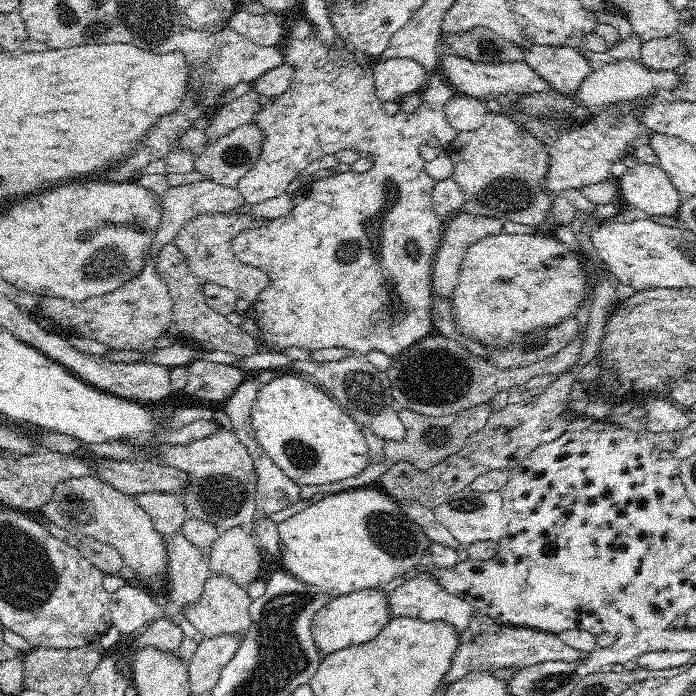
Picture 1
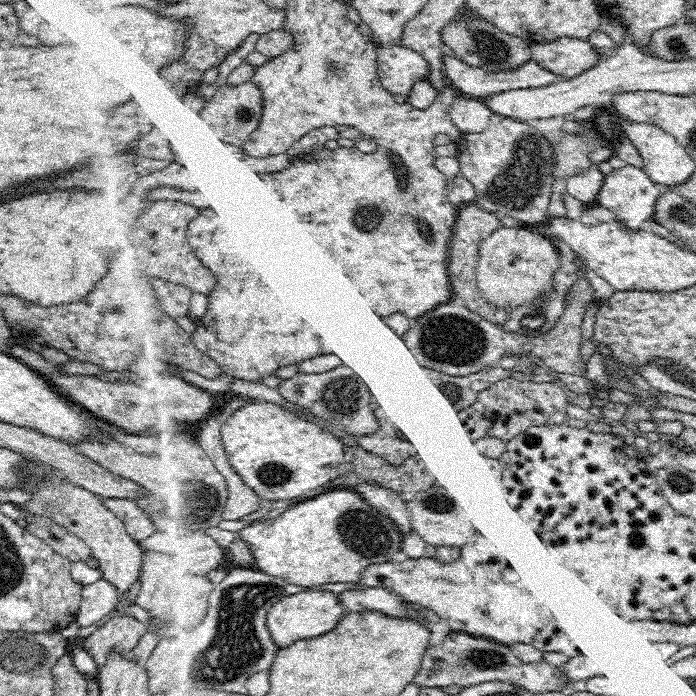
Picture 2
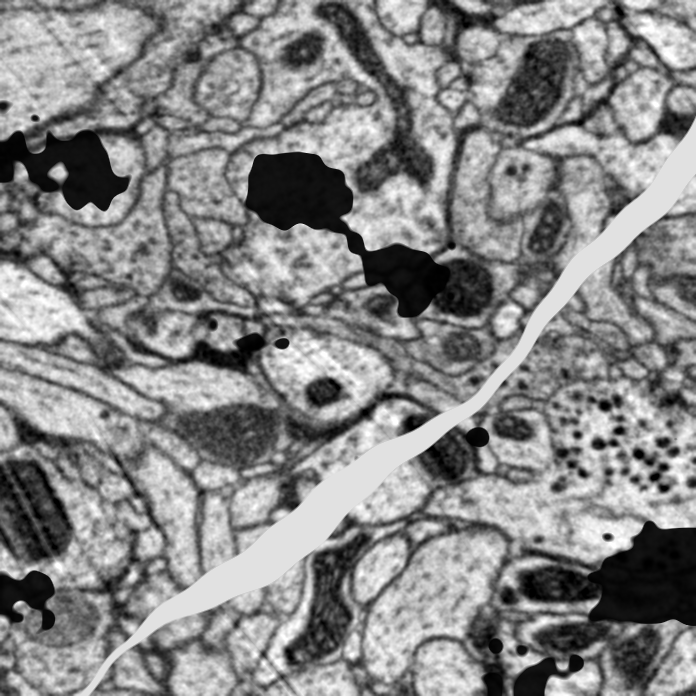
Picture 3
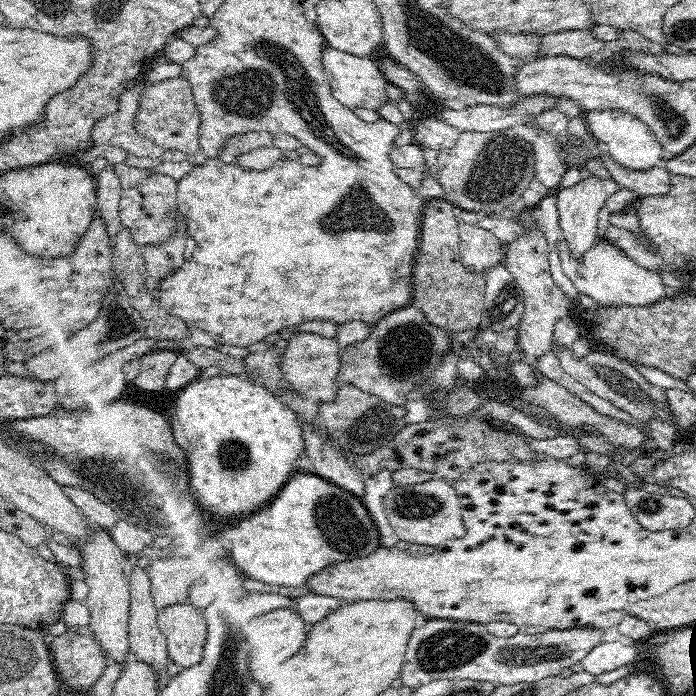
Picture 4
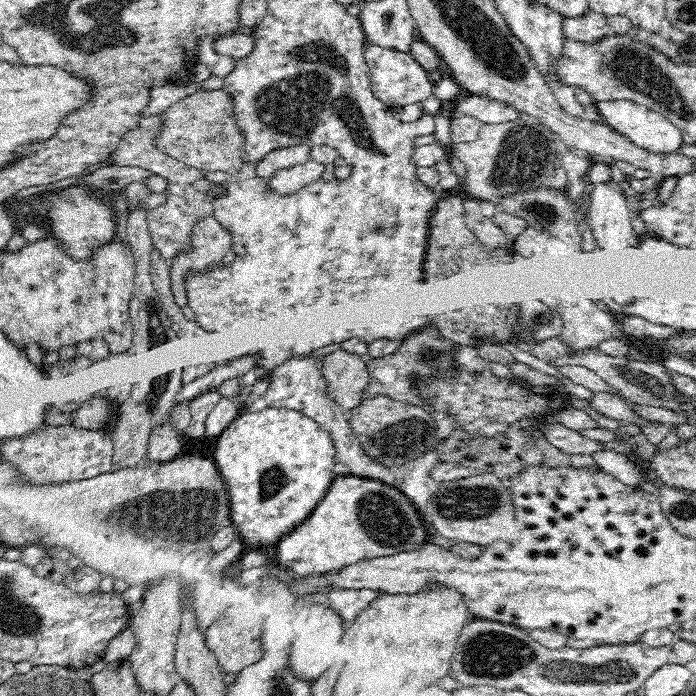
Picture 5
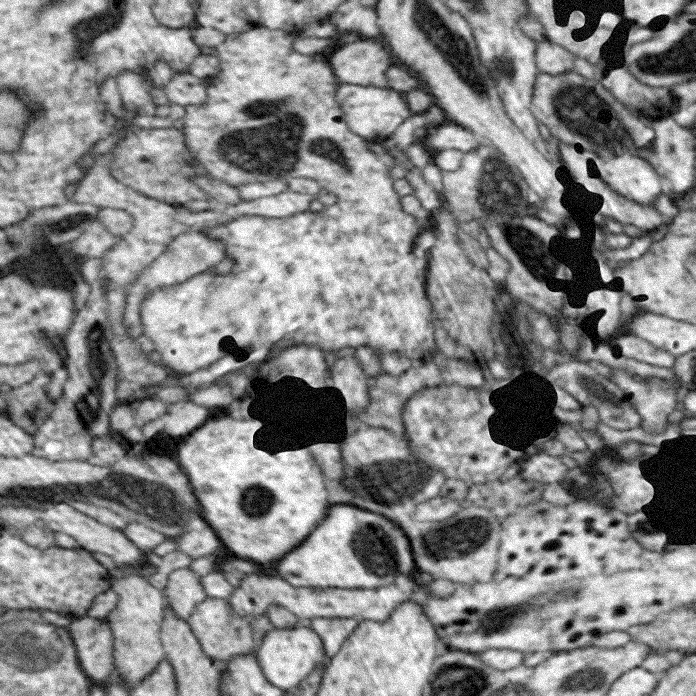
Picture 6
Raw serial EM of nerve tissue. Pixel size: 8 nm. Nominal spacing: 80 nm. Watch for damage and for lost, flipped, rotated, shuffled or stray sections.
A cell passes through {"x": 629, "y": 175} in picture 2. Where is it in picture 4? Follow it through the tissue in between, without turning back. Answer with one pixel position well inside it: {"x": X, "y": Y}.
{"x": 577, "y": 209}

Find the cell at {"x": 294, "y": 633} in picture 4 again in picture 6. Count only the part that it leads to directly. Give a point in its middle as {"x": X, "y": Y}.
{"x": 283, "y": 659}

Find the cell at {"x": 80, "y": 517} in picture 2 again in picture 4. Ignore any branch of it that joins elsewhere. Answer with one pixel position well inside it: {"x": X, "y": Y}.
{"x": 109, "y": 598}

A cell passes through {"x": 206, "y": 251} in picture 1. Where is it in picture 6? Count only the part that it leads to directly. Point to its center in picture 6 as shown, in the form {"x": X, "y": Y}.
{"x": 153, "y": 229}

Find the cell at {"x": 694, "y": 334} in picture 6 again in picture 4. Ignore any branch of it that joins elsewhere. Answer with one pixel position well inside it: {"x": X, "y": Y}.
{"x": 606, "y": 274}

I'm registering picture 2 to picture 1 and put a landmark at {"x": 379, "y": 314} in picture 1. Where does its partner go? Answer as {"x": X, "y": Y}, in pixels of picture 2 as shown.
{"x": 398, "y": 285}

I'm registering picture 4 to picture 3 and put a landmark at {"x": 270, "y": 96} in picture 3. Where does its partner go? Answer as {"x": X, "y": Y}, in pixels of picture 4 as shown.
{"x": 213, "y": 132}

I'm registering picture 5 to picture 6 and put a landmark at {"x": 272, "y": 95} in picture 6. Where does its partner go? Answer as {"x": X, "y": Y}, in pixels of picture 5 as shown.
{"x": 307, "y": 40}

